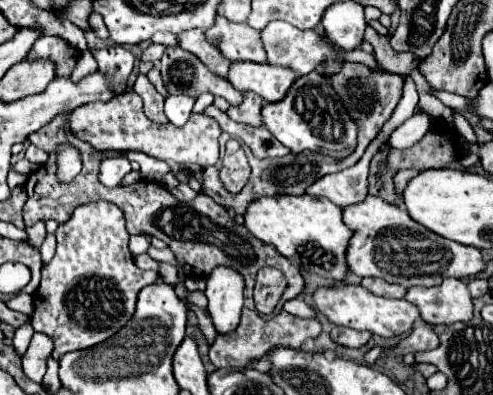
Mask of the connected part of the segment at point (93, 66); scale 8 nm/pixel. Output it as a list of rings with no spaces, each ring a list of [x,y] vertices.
[[[85,50],[85,52],[81,54],[81,58],[79,58],[73,74],[71,74],[71,80],[73,80],[73,82],[79,82],[79,80],[83,80],[85,76],[89,76],[89,74],[93,74],[93,72],[97,72],[97,62],[95,62],[95,58],[91,56],[91,52]]]

